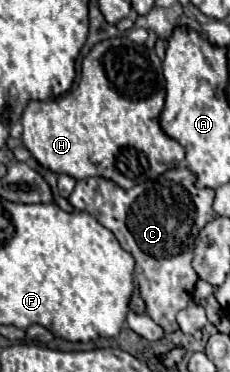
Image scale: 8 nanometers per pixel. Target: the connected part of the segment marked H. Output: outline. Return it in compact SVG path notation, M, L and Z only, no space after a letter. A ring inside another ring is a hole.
M115 37L115 39L105 39L101 41L99 45L95 45L89 55L83 59L83 73L81 73L81 83L77 85L75 91L69 91L67 95L63 95L61 99L53 99L53 101L31 101L21 117L21 123L23 123L23 145L29 149L29 153L39 161L41 167L45 169L51 169L55 173L65 173L73 179L85 179L85 177L105 177L105 179L111 179L115 181L119 187L123 189L131 189L139 179L151 179L151 177L157 177L161 173L165 173L167 169L173 169L177 167L181 161L185 161L185 149L175 141L171 139L163 129L161 129L161 123L159 123L159 117L161 117L161 111L163 111L163 103L165 103L165 77L163 77L163 69L161 69L161 59L155 55L153 49L147 49L145 45L139 45L139 43L133 43L131 39L127 37Z

